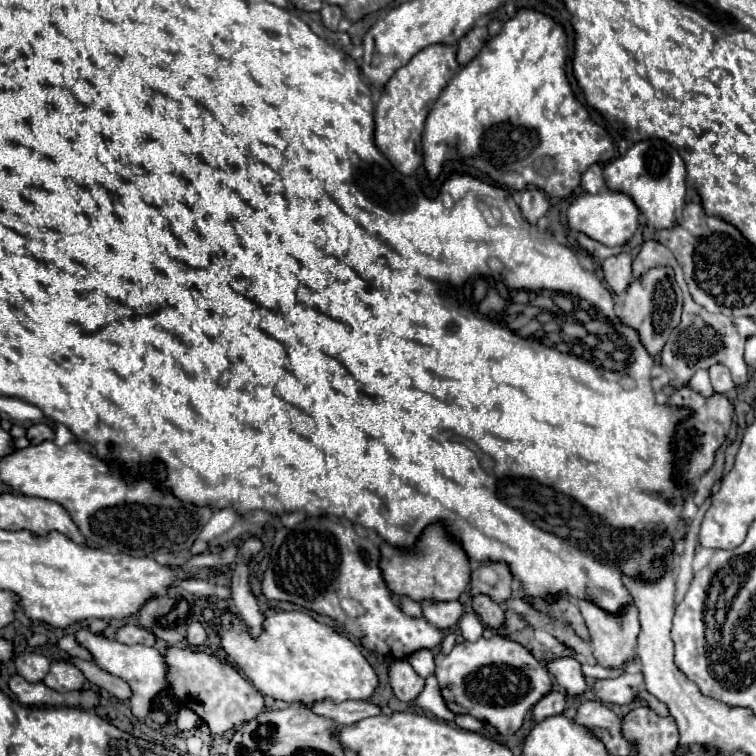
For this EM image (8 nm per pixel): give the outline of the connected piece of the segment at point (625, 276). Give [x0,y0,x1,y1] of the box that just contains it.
[602,252,632,294]

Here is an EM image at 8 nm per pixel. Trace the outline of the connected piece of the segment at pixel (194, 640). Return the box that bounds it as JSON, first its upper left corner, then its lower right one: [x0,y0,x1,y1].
[188,620,206,648]

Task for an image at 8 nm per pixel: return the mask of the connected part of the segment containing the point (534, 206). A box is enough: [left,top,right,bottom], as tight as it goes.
[512,188,548,224]

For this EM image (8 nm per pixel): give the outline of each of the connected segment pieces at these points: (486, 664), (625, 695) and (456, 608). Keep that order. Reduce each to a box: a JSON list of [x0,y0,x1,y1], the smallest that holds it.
[[436,634,552,734],[594,672,644,704],[420,600,464,630]]

